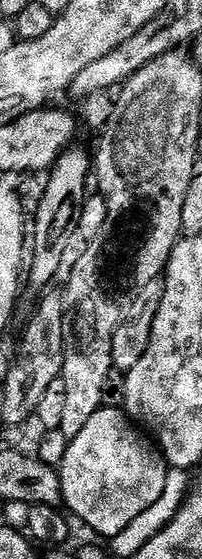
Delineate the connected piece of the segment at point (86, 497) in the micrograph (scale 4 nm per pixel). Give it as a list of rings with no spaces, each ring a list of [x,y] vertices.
[[[102,406],[91,417],[91,421],[82,424],[78,431],[81,432],[69,439],[69,447],[59,466],[61,498],[64,506],[74,516],[77,514],[95,534],[106,535],[106,540],[111,541],[119,533],[123,533],[123,529],[127,529],[127,525],[131,525],[131,521],[135,521],[139,513],[151,509],[151,505],[155,505],[155,501],[163,497],[171,468],[152,442],[149,444],[141,440],[142,432],[120,407]]]

